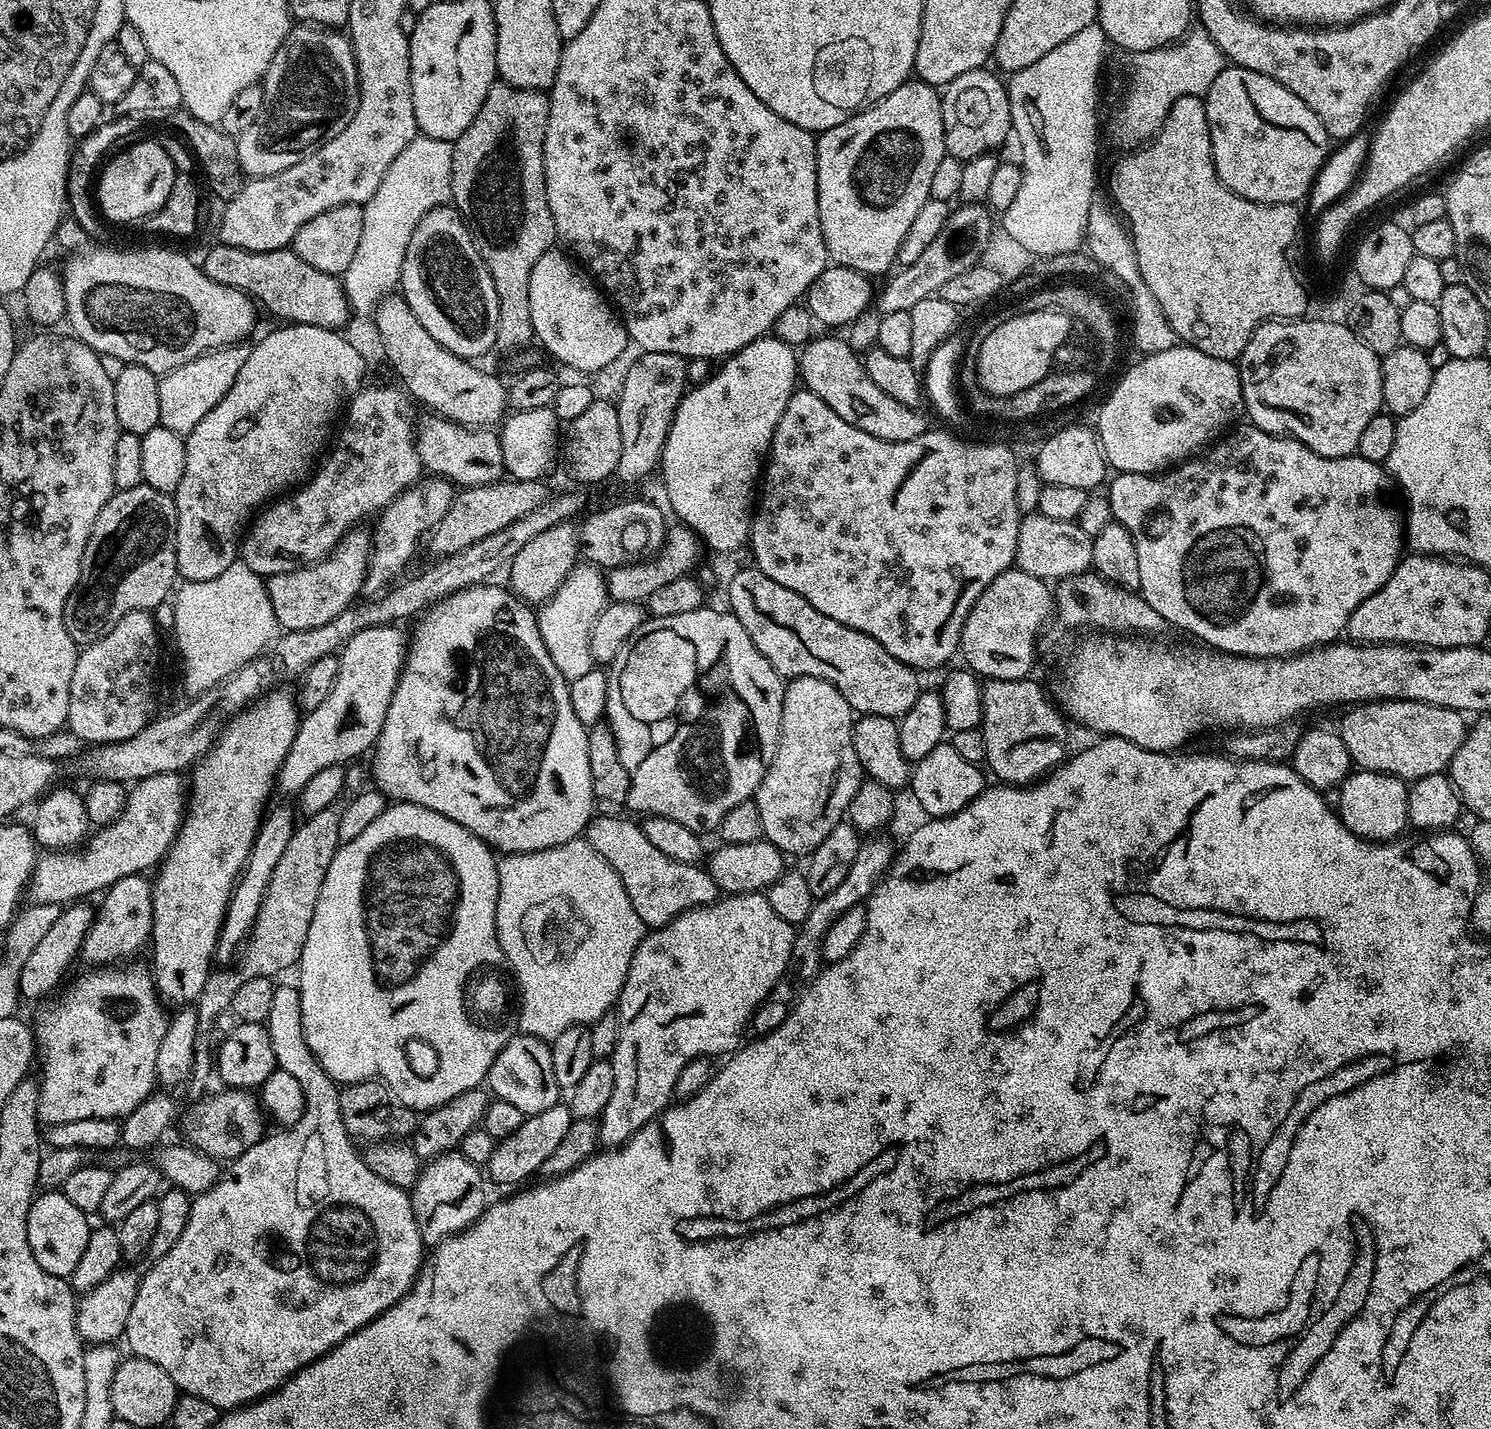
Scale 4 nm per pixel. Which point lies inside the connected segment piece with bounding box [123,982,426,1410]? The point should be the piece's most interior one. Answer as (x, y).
(299, 1244)

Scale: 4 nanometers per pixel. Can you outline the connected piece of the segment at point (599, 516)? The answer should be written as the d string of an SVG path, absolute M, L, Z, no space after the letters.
M624 500L586 517L584 525L581 523L578 528L583 559L601 570L607 570L655 557L666 535L665 509L661 508L648 500Z

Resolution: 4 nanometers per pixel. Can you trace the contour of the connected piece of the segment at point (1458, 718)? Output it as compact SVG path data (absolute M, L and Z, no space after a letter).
M1374 700L1349 707L1345 712L1348 713L1341 718L1338 731L1353 765L1365 772L1390 774L1405 782L1444 772L1454 754L1458 754L1458 746L1462 746L1469 730L1469 725L1464 724L1465 713L1417 700Z

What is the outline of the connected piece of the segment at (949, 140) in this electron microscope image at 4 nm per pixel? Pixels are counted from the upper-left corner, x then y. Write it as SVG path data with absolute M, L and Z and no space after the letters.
M987 67L970 70L962 74L962 78L954 78L942 92L944 150L959 160L973 160L995 153L995 148L1002 147L1004 139L1012 132L1012 111L1005 81L995 71L988 71Z

